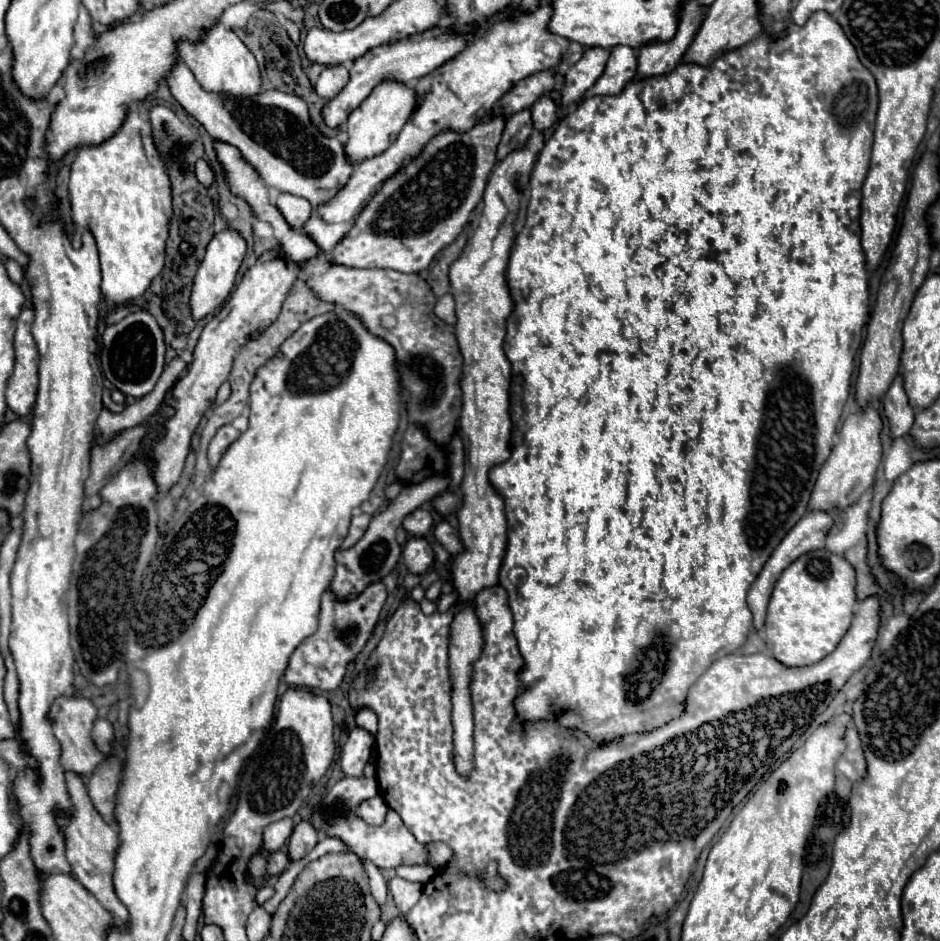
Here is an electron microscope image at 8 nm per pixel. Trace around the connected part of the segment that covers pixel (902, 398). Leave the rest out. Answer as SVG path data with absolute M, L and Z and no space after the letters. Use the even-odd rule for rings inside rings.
M901 375L895 377L891 389L887 391L887 395L883 399L883 411L885 411L885 417L889 421L891 437L893 439L905 437L913 425L913 409L909 405L907 395L905 395Z

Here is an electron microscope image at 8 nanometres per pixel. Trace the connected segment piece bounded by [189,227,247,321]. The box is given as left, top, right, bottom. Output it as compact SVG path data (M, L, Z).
M223 229L219 233L215 233L215 237L209 241L207 245L207 253L205 253L205 259L201 261L199 265L199 271L195 275L195 281L193 281L193 291L191 291L191 313L193 313L193 319L203 319L205 315L213 313L231 293L233 285L235 285L235 277L237 277L237 271L245 259L245 253L247 253L247 243L245 239L241 237L241 233L237 229Z

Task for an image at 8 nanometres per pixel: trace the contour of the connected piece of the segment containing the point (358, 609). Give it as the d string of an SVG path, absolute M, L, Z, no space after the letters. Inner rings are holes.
M383 583L369 585L359 597L351 601L337 601L333 593L325 593L321 601L321 613L319 613L319 629L315 635L309 637L309 641L295 649L291 655L289 667L285 671L285 681L289 685L297 687L317 687L321 691L333 691L339 687L345 675L345 667L349 661L353 661L365 647L367 639L371 637L371 631L379 619L379 613L383 609L383 603L387 599L387 589ZM303 651L317 651L317 655L305 655Z

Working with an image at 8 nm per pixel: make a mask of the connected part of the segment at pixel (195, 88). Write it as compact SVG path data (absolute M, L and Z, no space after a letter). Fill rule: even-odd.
M177 59L171 73L165 77L171 95L193 115L215 141L229 143L239 149L241 159L251 165L265 185L277 191L301 195L319 205L331 199L351 177L355 165L345 157L345 145L325 137L309 119L309 109L297 95L287 95L275 89L261 91L253 97L229 97L225 93L205 91L191 69Z

